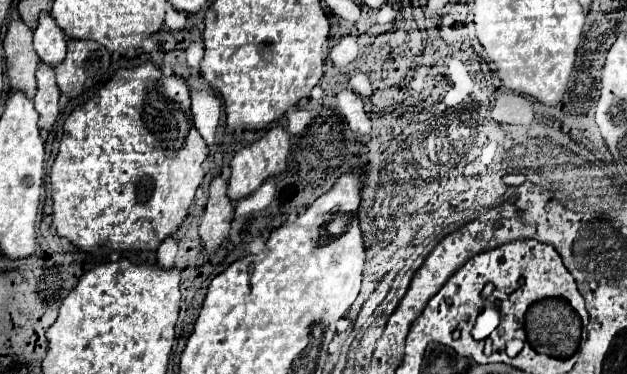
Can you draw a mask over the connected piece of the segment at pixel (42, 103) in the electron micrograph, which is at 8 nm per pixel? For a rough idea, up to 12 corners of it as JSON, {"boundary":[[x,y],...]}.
{"boundary":[[40,64],[36,70],[38,94],[34,106],[40,130],[50,132],[60,92],[54,70]]}

